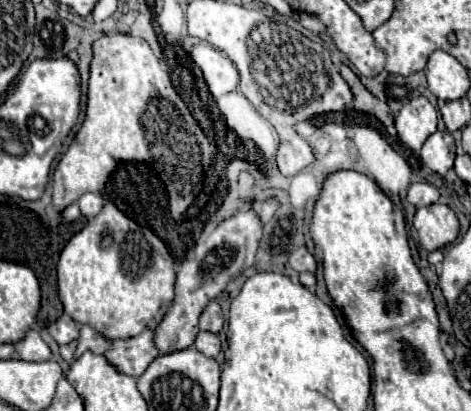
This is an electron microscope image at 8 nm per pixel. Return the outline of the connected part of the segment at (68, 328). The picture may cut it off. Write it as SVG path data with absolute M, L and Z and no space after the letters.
M61 315L55 323L49 325L49 333L59 345L67 345L79 337L79 325L69 315Z

